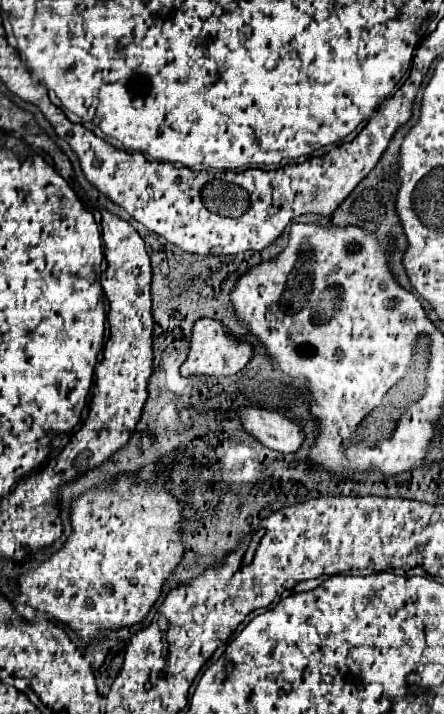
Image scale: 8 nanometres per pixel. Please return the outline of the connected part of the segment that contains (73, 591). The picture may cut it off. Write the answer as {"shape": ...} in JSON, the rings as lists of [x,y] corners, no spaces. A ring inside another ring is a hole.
{"shape":[[[159,475],[159,485],[145,485],[145,483],[137,483],[137,485],[131,485],[127,479],[107,487],[107,489],[93,489],[93,491],[87,491],[83,493],[71,507],[71,523],[73,523],[73,535],[67,539],[67,543],[63,545],[61,551],[57,551],[49,561],[41,563],[39,569],[33,569],[31,573],[19,577],[19,587],[23,591],[23,597],[19,597],[19,601],[23,605],[31,605],[33,609],[37,611],[43,611],[47,615],[51,615],[53,619],[57,621],[63,621],[67,625],[71,625],[71,629],[77,631],[77,635],[83,639],[83,641],[89,641],[89,639],[97,639],[99,633],[103,631],[109,631],[109,629],[117,629],[117,627],[129,627],[133,623],[139,623],[145,619],[145,615],[149,613],[151,605],[157,601],[159,593],[161,593],[161,585],[169,579],[169,575],[173,573],[175,565],[179,563],[181,555],[183,555],[183,545],[181,545],[181,539],[179,539],[179,521],[181,521],[181,505],[177,503],[177,499],[173,499],[163,487],[165,475]]]}

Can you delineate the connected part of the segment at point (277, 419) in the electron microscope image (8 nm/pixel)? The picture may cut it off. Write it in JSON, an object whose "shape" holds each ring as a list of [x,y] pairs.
{"shape":[[[237,407],[237,417],[243,429],[269,449],[293,453],[301,447],[301,429],[275,411],[267,411],[261,407]]]}

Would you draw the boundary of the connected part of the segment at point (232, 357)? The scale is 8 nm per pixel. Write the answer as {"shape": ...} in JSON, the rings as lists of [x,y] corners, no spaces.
{"shape":[[[197,319],[191,331],[191,345],[189,355],[185,363],[181,365],[181,375],[213,375],[213,377],[227,377],[241,371],[251,357],[251,345],[247,343],[235,343],[231,337],[227,337],[225,329],[215,319]]]}

